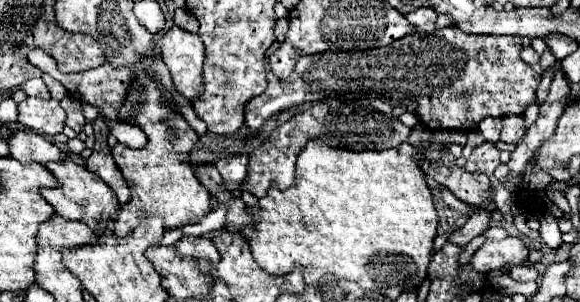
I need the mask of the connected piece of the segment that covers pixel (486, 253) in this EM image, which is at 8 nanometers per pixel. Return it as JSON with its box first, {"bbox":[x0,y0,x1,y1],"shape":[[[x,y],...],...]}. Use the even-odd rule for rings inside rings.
{"bbox":[472,237,534,273],"shape":[[[506,237],[502,241],[484,243],[472,257],[474,269],[480,273],[490,273],[502,267],[530,267],[534,263],[528,261],[530,249],[522,241],[522,237]]]}

